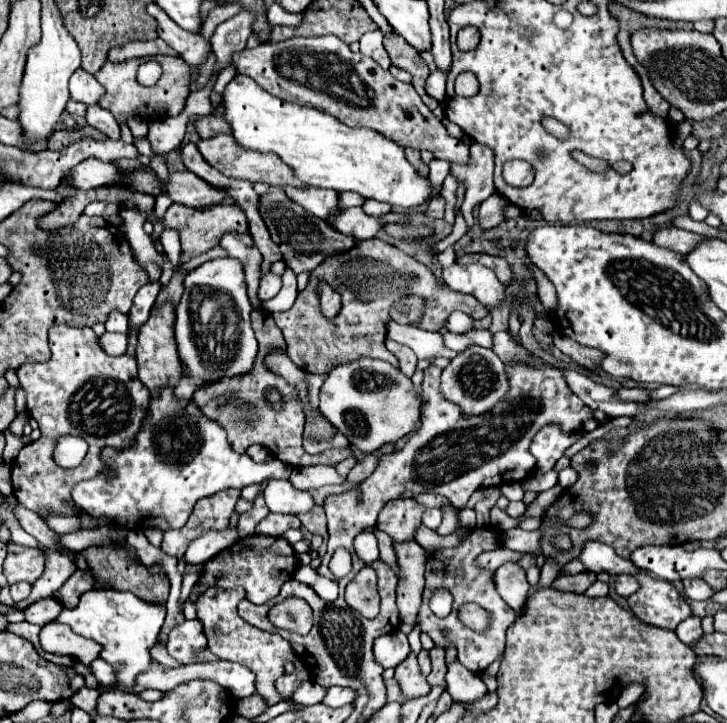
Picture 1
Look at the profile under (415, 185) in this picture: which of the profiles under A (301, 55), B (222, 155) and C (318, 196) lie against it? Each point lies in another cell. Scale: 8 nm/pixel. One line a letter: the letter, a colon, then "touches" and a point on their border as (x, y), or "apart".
A: touches (320, 110)
B: touches (269, 152)
C: touches (323, 187)

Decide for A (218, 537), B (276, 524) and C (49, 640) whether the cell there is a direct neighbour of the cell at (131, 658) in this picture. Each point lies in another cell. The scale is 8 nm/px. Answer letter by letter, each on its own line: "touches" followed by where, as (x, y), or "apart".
A: apart
B: apart
C: touches (81, 635)

